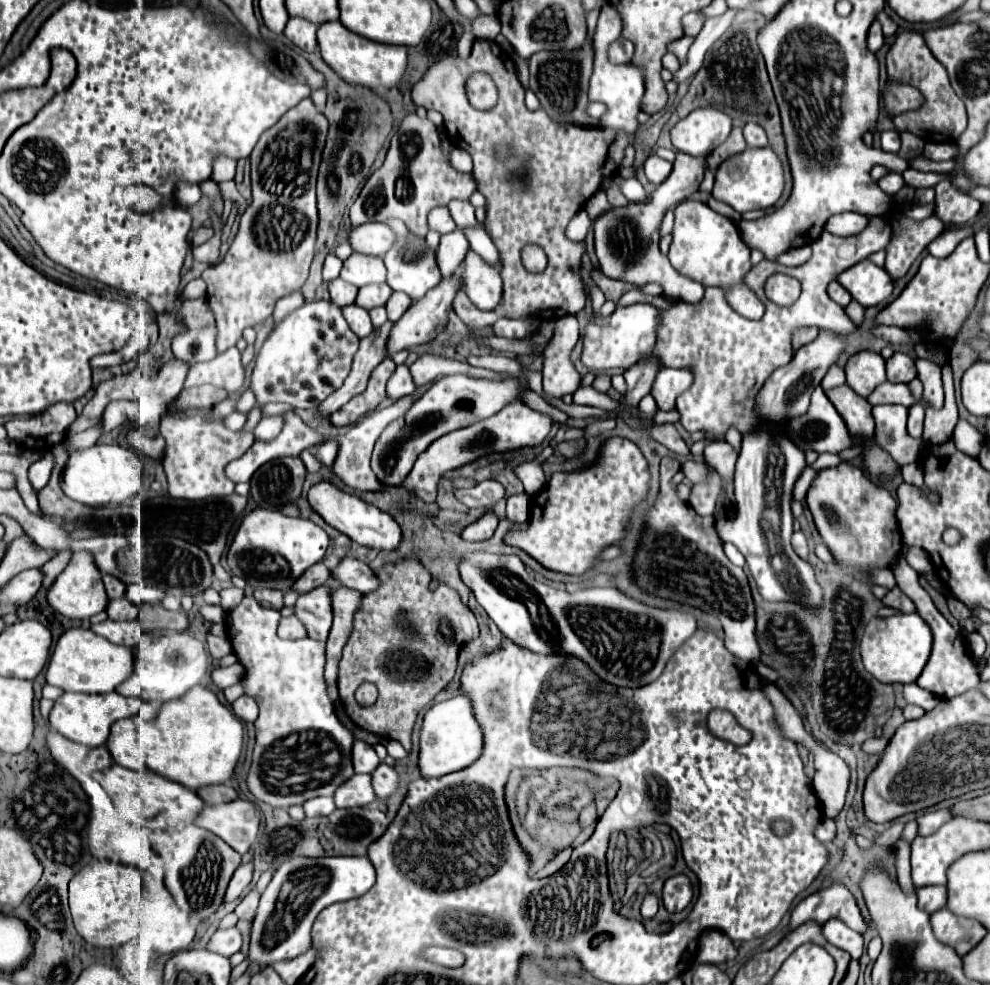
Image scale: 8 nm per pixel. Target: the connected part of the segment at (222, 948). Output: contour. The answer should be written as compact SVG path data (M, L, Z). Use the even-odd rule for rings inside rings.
M229 927L229 929L219 929L211 937L207 949L213 953L219 953L223 957L231 957L233 953L237 953L241 949L241 945L243 945L241 931L237 927Z

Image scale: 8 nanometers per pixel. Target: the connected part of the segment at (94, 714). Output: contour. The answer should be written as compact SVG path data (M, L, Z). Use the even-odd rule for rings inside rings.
M63 693L49 715L49 723L55 731L59 731L61 735L65 735L67 739L87 745L87 747L99 747L107 743L111 725L119 719L125 717L139 717L143 721L149 721L151 717L155 717L157 713L157 705L155 703L147 703L135 697L123 697L119 693L107 693L107 695L87 695L87 693Z

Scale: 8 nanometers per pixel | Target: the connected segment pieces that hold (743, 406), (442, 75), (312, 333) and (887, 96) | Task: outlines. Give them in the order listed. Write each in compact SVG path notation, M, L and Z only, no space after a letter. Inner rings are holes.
M871 217L867 227L851 237L837 237L823 231L811 243L811 259L799 267L785 267L775 261L763 259L745 276L747 286L759 293L756 294L757 297L767 307L763 319L759 321L739 317L739 313L735 313L727 305L723 291L715 287L709 287L705 291L705 297L699 305L675 301L669 307L661 309L655 349L645 355L641 363L655 359L657 363L665 363L677 369L689 369L693 373L695 379L691 387L677 397L677 411L681 415L679 423L689 433L705 431L707 435L711 435L711 439L717 441L725 441L725 433L731 427L735 427L741 435L763 429L765 423L755 409L755 399L769 375L777 367L791 361L791 331L801 325L815 325L819 329L831 329L833 333L853 333L855 325L847 317L845 309L827 295L827 285L845 269L867 259L871 253L881 251L889 239L891 227L887 225L887 221L883 221L883 217ZM775 271L789 271L789 275L801 281L801 297L789 307L771 303L763 291L767 277Z
M477 39L471 51L471 57L467 61L459 61L459 57L447 57L445 61L439 61L429 67L429 71L423 75L419 83L413 87L413 101L419 107L435 109L445 117L445 129L455 131L463 137L467 143L467 151L473 157L473 177L477 181L477 189L485 195L487 203L487 219L485 219L485 231L491 235L495 245L499 245L499 251L503 253L503 299L497 309L493 311L479 311L465 293L459 293L455 297L455 313L469 325L469 327L491 327L499 317L507 319L519 319L527 313L533 313L537 317L545 319L557 319L571 313L579 313L585 307L585 291L579 279L579 261L585 253L583 243L569 241L565 237L565 227L571 221L571 217L587 203L587 199L601 189L603 181L617 171L617 163L623 159L623 151L627 145L633 143L633 137L615 137L615 133L607 133L607 129L599 127L579 127L579 125L559 125L551 121L543 109L529 111L523 103L525 89L519 85L515 77L515 63L511 57L495 43ZM473 73L487 73L497 85L499 101L489 111L475 109L467 99L467 79ZM495 143L509 143L513 145L513 161L499 163L493 157L493 145ZM525 245L539 245L549 255L549 265L543 273L531 273L523 267L521 261L521 249Z
M327 299L303 303L283 321L279 321L265 339L251 375L255 397L261 405L275 401L301 409L317 407L343 385L357 349L359 337L355 337L355 333L349 329L337 305Z
M887 81L883 87L883 109L885 113L903 113L907 109L921 107L921 93L919 89L905 85L905 83L891 83Z

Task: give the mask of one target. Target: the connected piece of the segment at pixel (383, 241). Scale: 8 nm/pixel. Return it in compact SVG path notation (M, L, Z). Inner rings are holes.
M367 223L351 229L349 243L357 253L383 257L395 245L395 231L385 223Z

